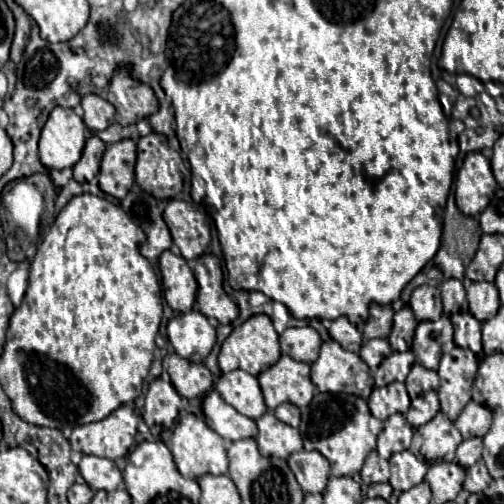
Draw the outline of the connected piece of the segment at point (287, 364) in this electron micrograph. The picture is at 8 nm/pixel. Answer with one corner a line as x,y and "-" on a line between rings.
282,356
274,366
270,366
268,370
264,370
260,376
258,376
258,382
260,382
260,388
262,388
262,394
264,394
264,400
266,400
266,406
270,410
274,410
276,406
280,406
282,402
292,402
294,406
308,406
308,402
312,400
314,396
314,384
310,380
310,364
304,364
304,362
296,362
292,360
290,356

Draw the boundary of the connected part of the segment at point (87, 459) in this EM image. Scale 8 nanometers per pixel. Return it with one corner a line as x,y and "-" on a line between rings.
84,456
78,470
86,484
94,490
116,490
122,482
122,472
108,458

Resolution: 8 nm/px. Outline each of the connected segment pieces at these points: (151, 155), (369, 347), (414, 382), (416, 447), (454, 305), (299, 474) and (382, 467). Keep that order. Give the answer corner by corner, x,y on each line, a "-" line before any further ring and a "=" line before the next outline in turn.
152,132
138,140
136,184
156,200
170,200
182,190
178,166
180,156
168,148
162,134
=
384,338
366,340
366,342
362,344
362,350
360,350
360,358
368,364
370,372
374,372
388,354
392,354
392,350
390,350
388,340
384,340
=
414,364
408,378
406,378
406,388
408,388
408,394
422,394
424,390
438,390
440,386
440,378
436,372
420,366
420,364
=
438,412
428,424
414,430
410,452
424,462
452,462
460,442
460,430
442,412
=
444,280
440,286
442,294
442,304
444,304
444,314
450,316
454,312
466,312
468,302
466,302
466,290
460,280
=
316,450
294,452
288,458
288,466
294,472
294,476
304,492
322,494
326,490
330,470
328,470
328,462
324,462
324,458
320,458
320,454
316,454
=
372,450
360,470
360,476
366,484
374,484
374,482
388,482
390,478
390,466
386,460
382,460
376,450

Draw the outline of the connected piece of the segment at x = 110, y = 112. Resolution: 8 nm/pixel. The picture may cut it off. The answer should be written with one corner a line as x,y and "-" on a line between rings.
96,94
84,96
82,108
84,108
84,124
94,132
106,130
114,122
114,114
116,114
114,106

